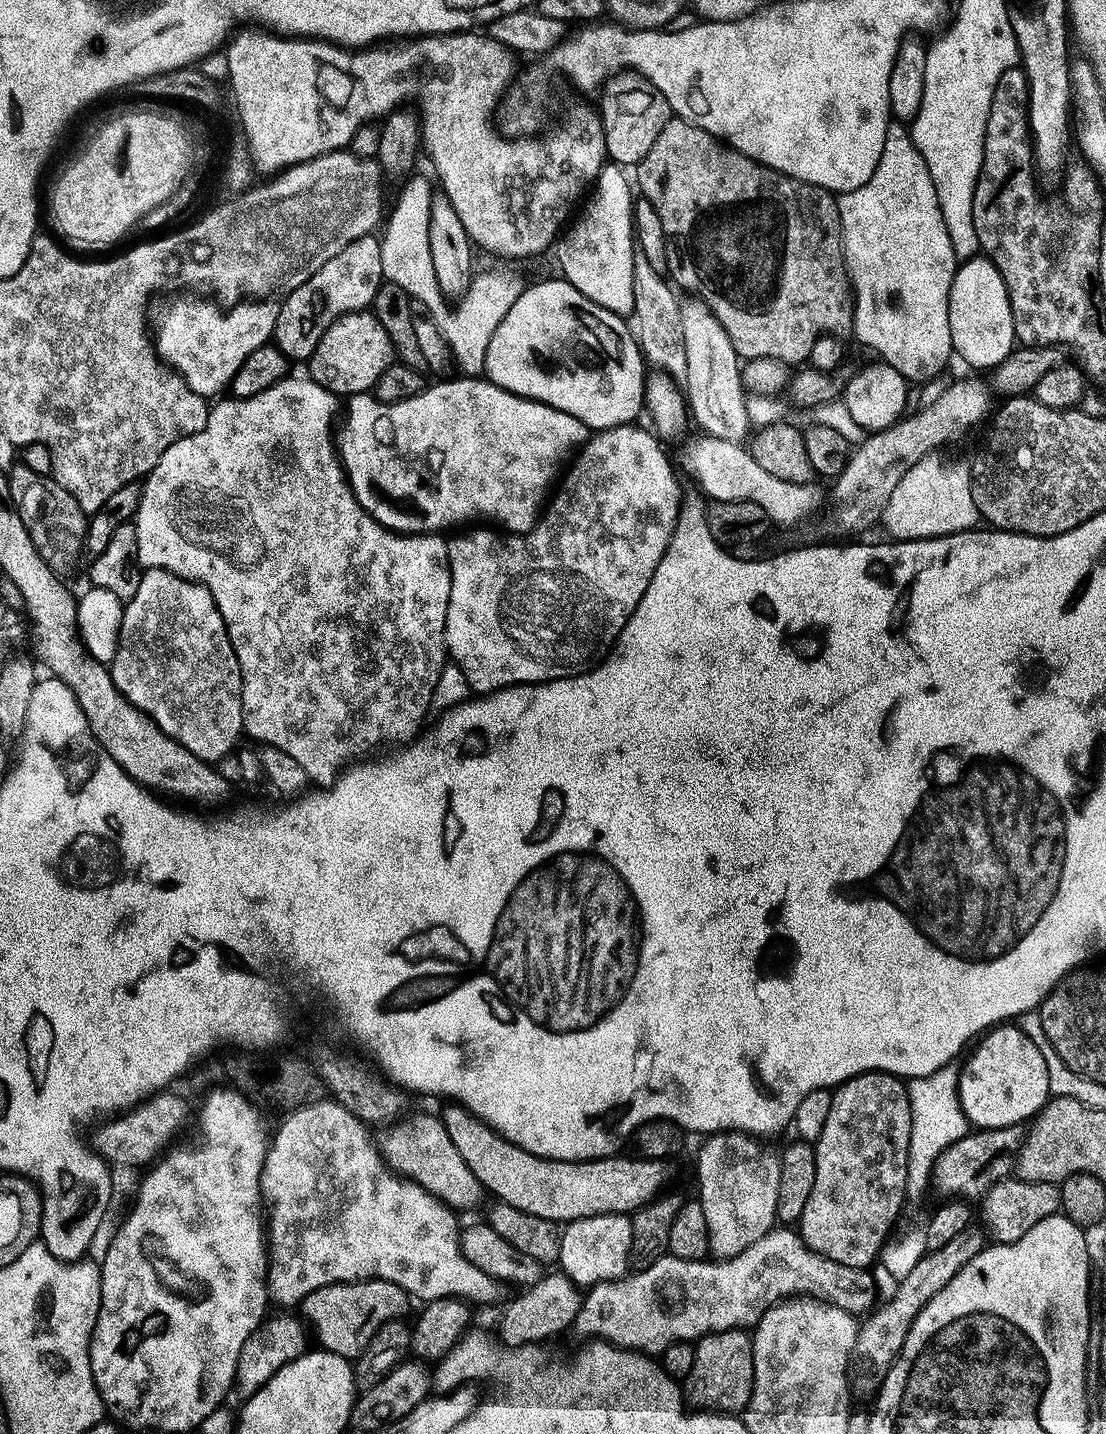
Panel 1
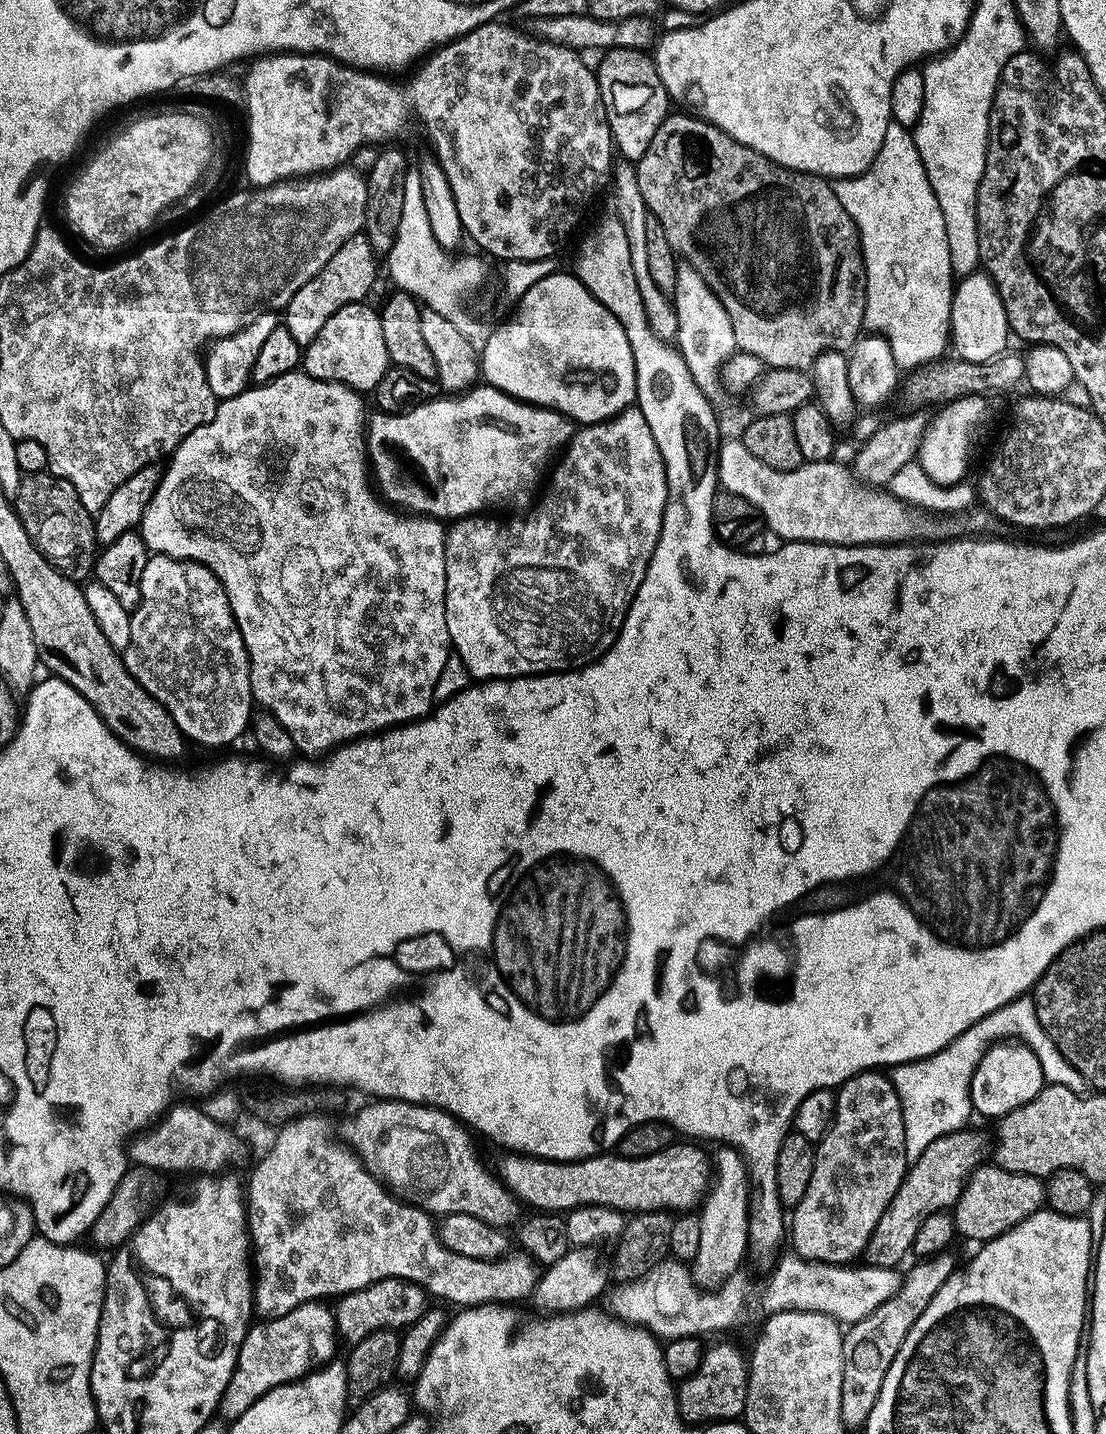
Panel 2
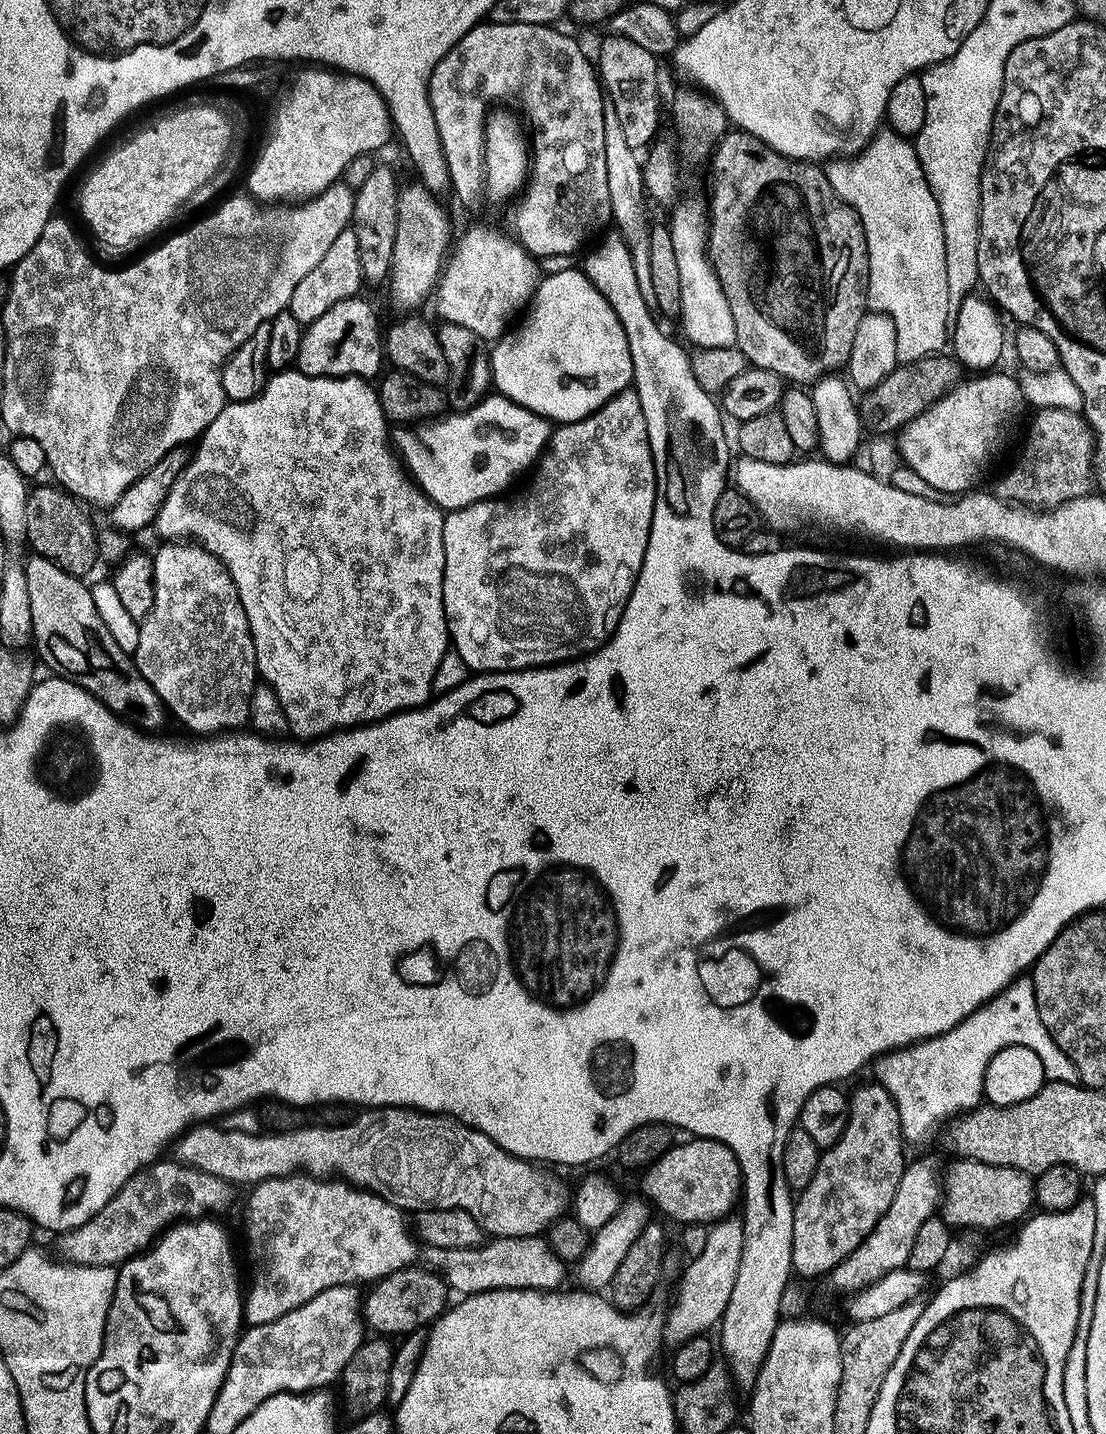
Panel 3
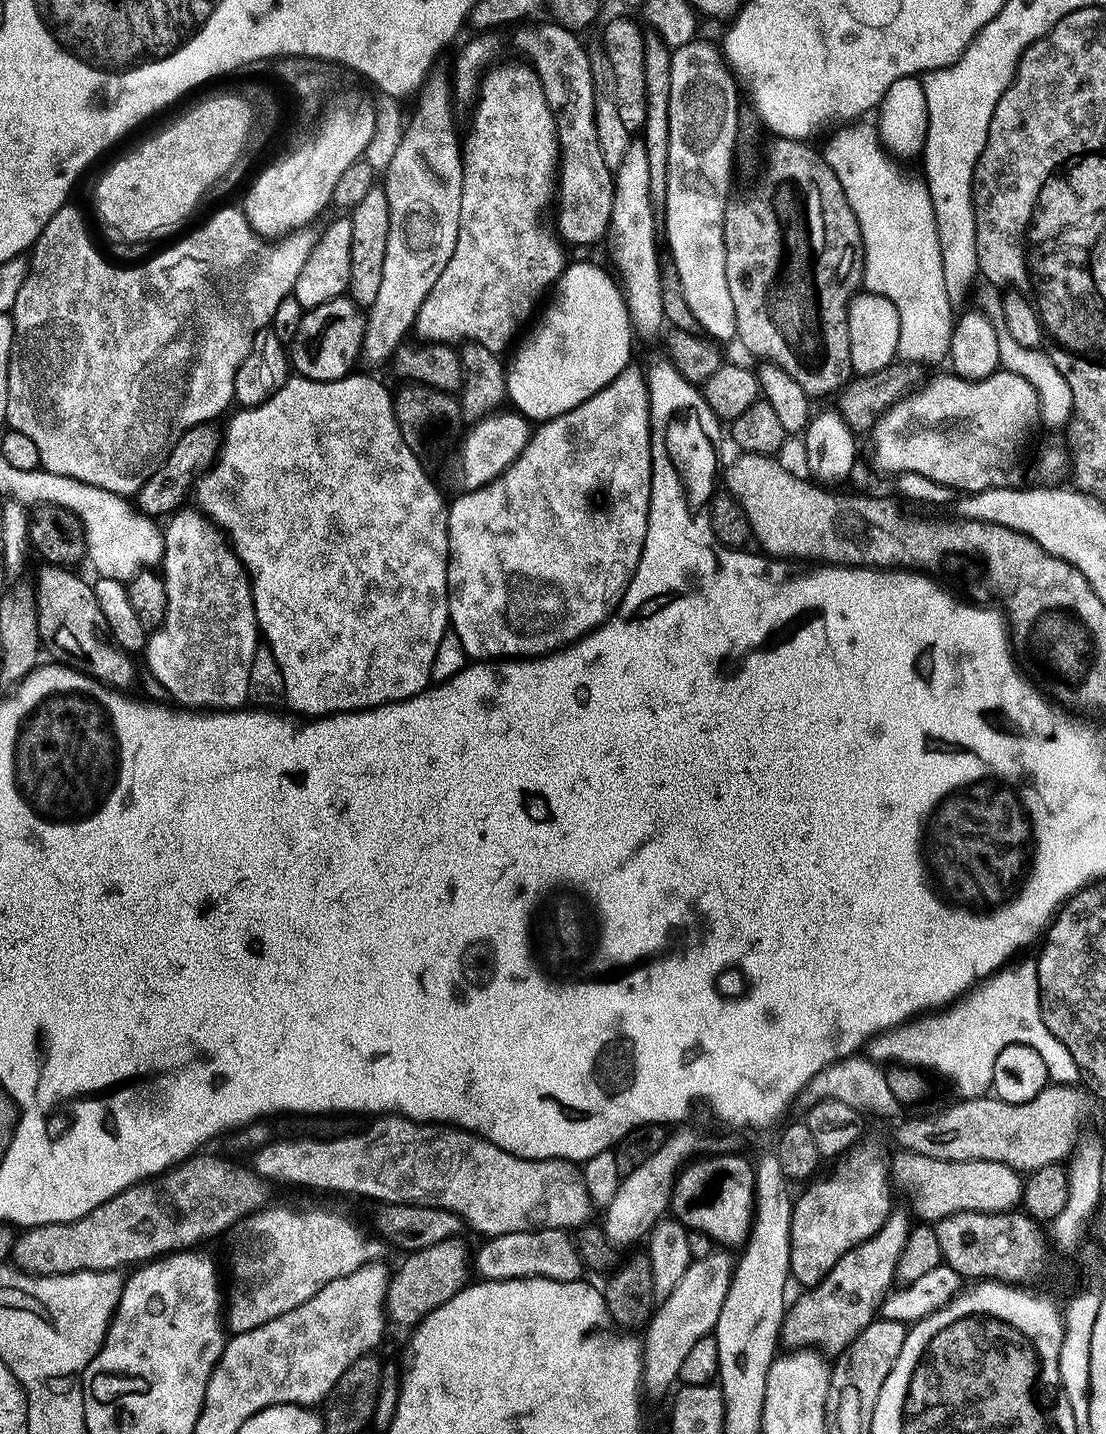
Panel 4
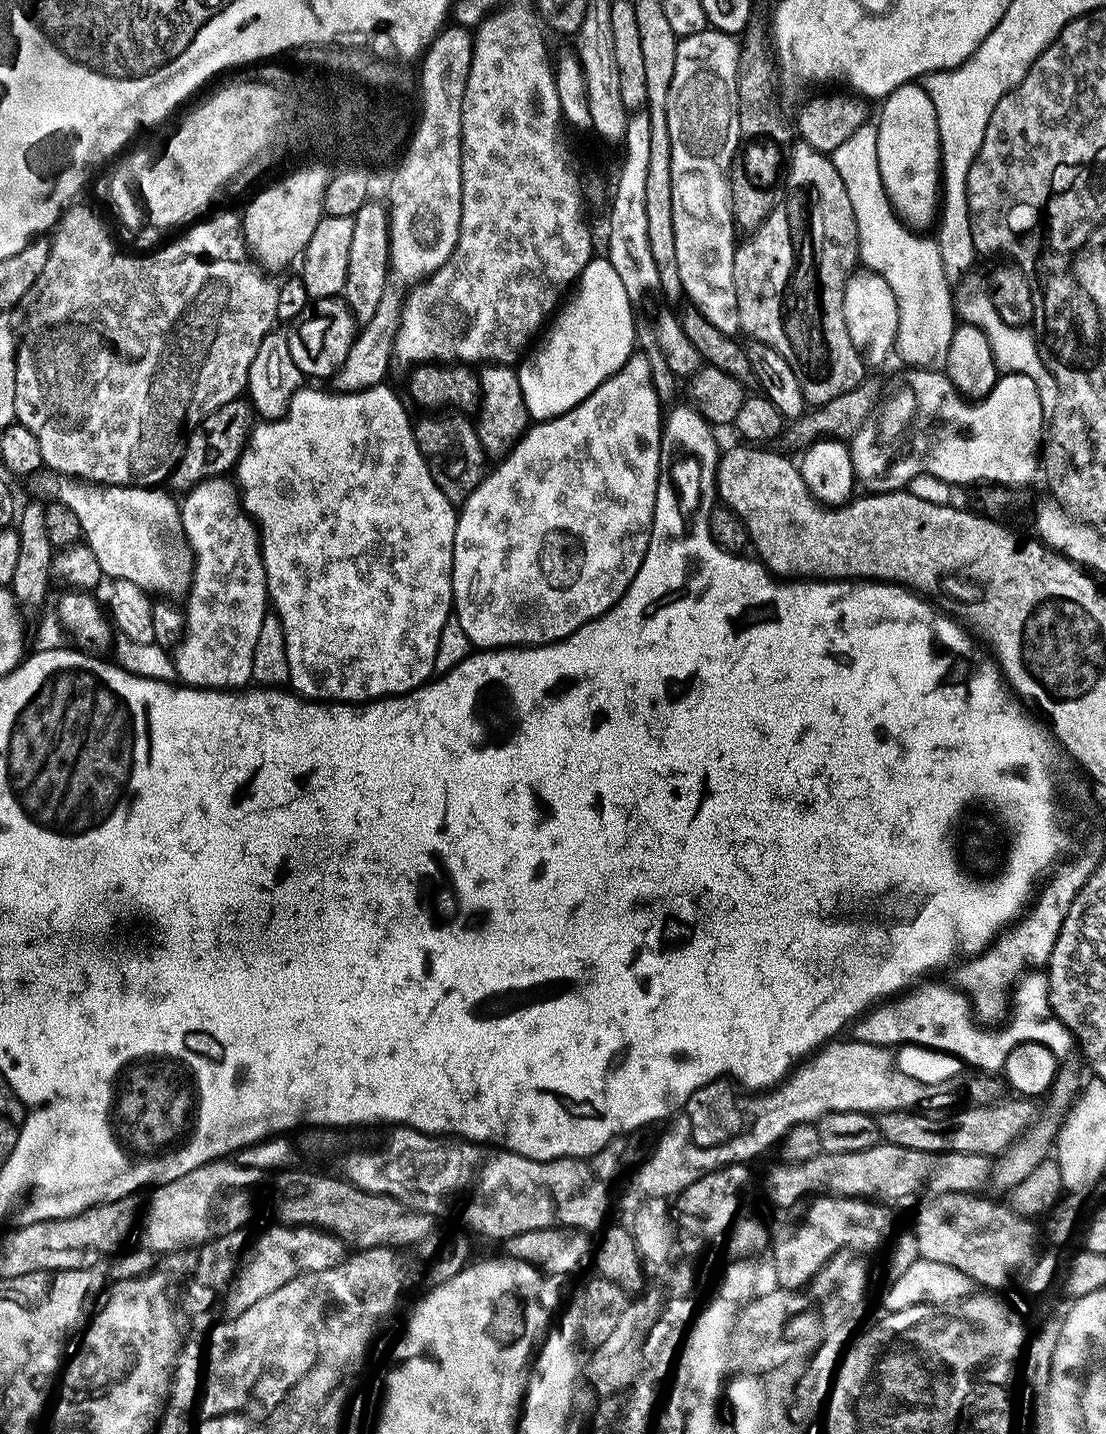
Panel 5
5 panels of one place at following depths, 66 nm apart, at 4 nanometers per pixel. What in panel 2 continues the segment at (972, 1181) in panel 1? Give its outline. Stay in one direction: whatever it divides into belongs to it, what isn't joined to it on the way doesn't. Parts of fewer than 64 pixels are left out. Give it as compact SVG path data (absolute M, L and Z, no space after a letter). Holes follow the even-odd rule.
M965 1126L958 1132L951 1132L938 1138L938 1142L930 1142L930 1146L926 1146L926 1150L922 1152L922 1158L911 1163L908 1173L904 1176L902 1186L898 1186L898 1194L894 1194L890 1206L886 1206L886 1214L882 1214L882 1218L878 1220L878 1226L874 1228L874 1234L868 1239L867 1263L876 1264L879 1268L899 1269L900 1263L912 1252L914 1237L918 1234L918 1226L922 1226L922 1222L926 1222L926 1218L930 1218L930 1214L951 1209L962 1194L962 1190L967 1187L973 1172L989 1163L994 1152L993 1137L989 1133L987 1136L986 1133L979 1132L978 1129L972 1127Z

